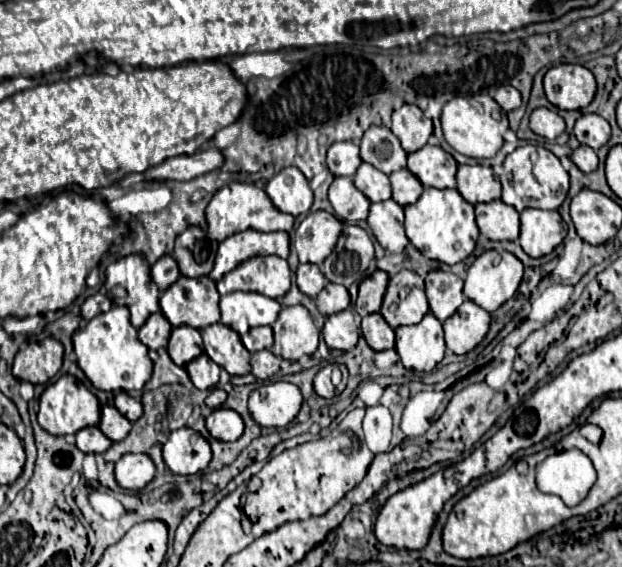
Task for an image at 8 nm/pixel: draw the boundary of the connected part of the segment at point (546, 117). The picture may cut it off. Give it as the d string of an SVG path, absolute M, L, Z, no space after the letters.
M535 108L529 120L529 128L547 140L555 140L559 134L565 132L565 122L549 108Z

